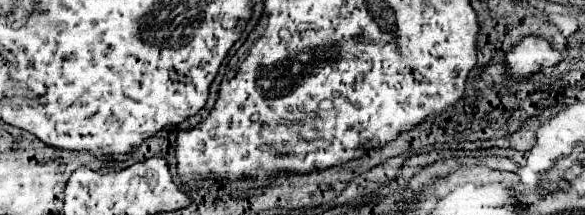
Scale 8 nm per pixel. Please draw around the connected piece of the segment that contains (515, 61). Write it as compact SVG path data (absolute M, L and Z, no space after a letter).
M525 37L507 53L507 65L511 69L511 75L519 79L533 75L539 67L557 65L559 61L561 55L555 49L551 49L551 45L545 39L539 37Z

